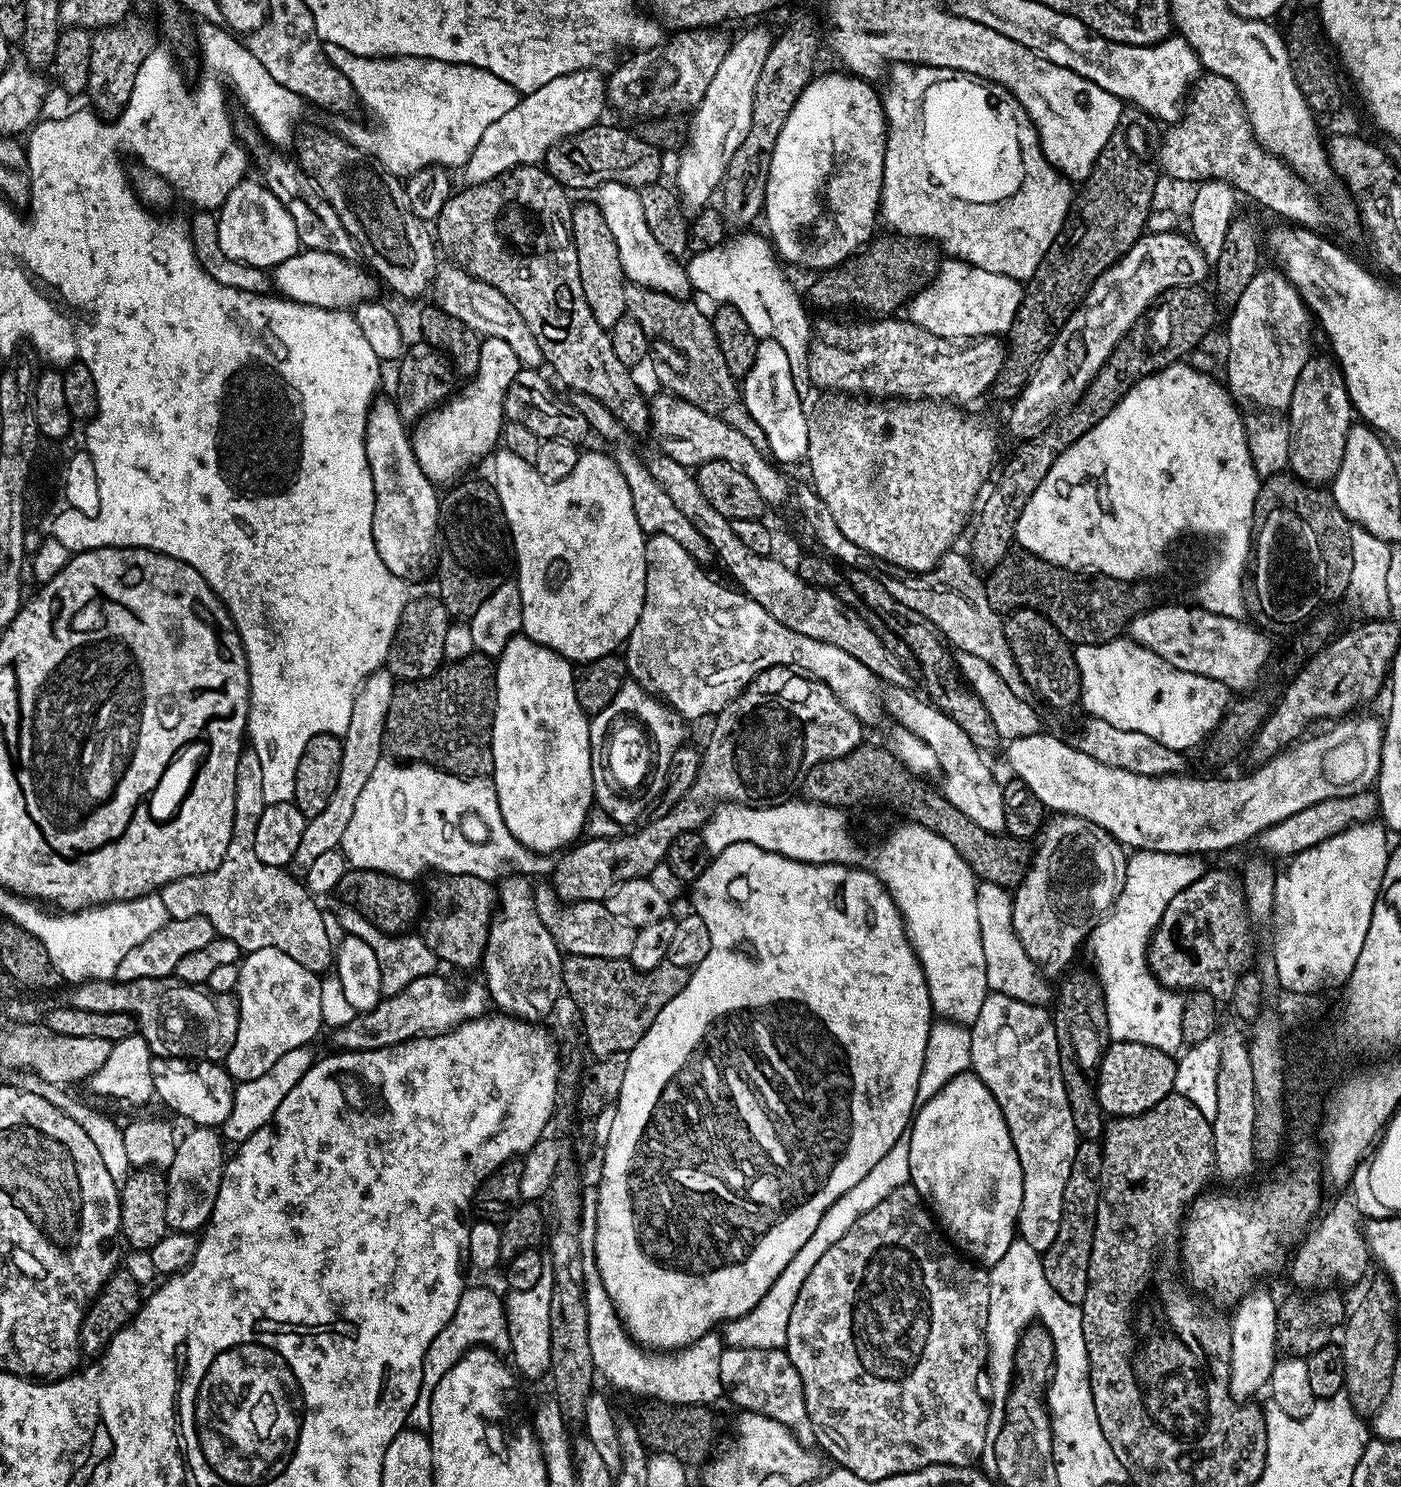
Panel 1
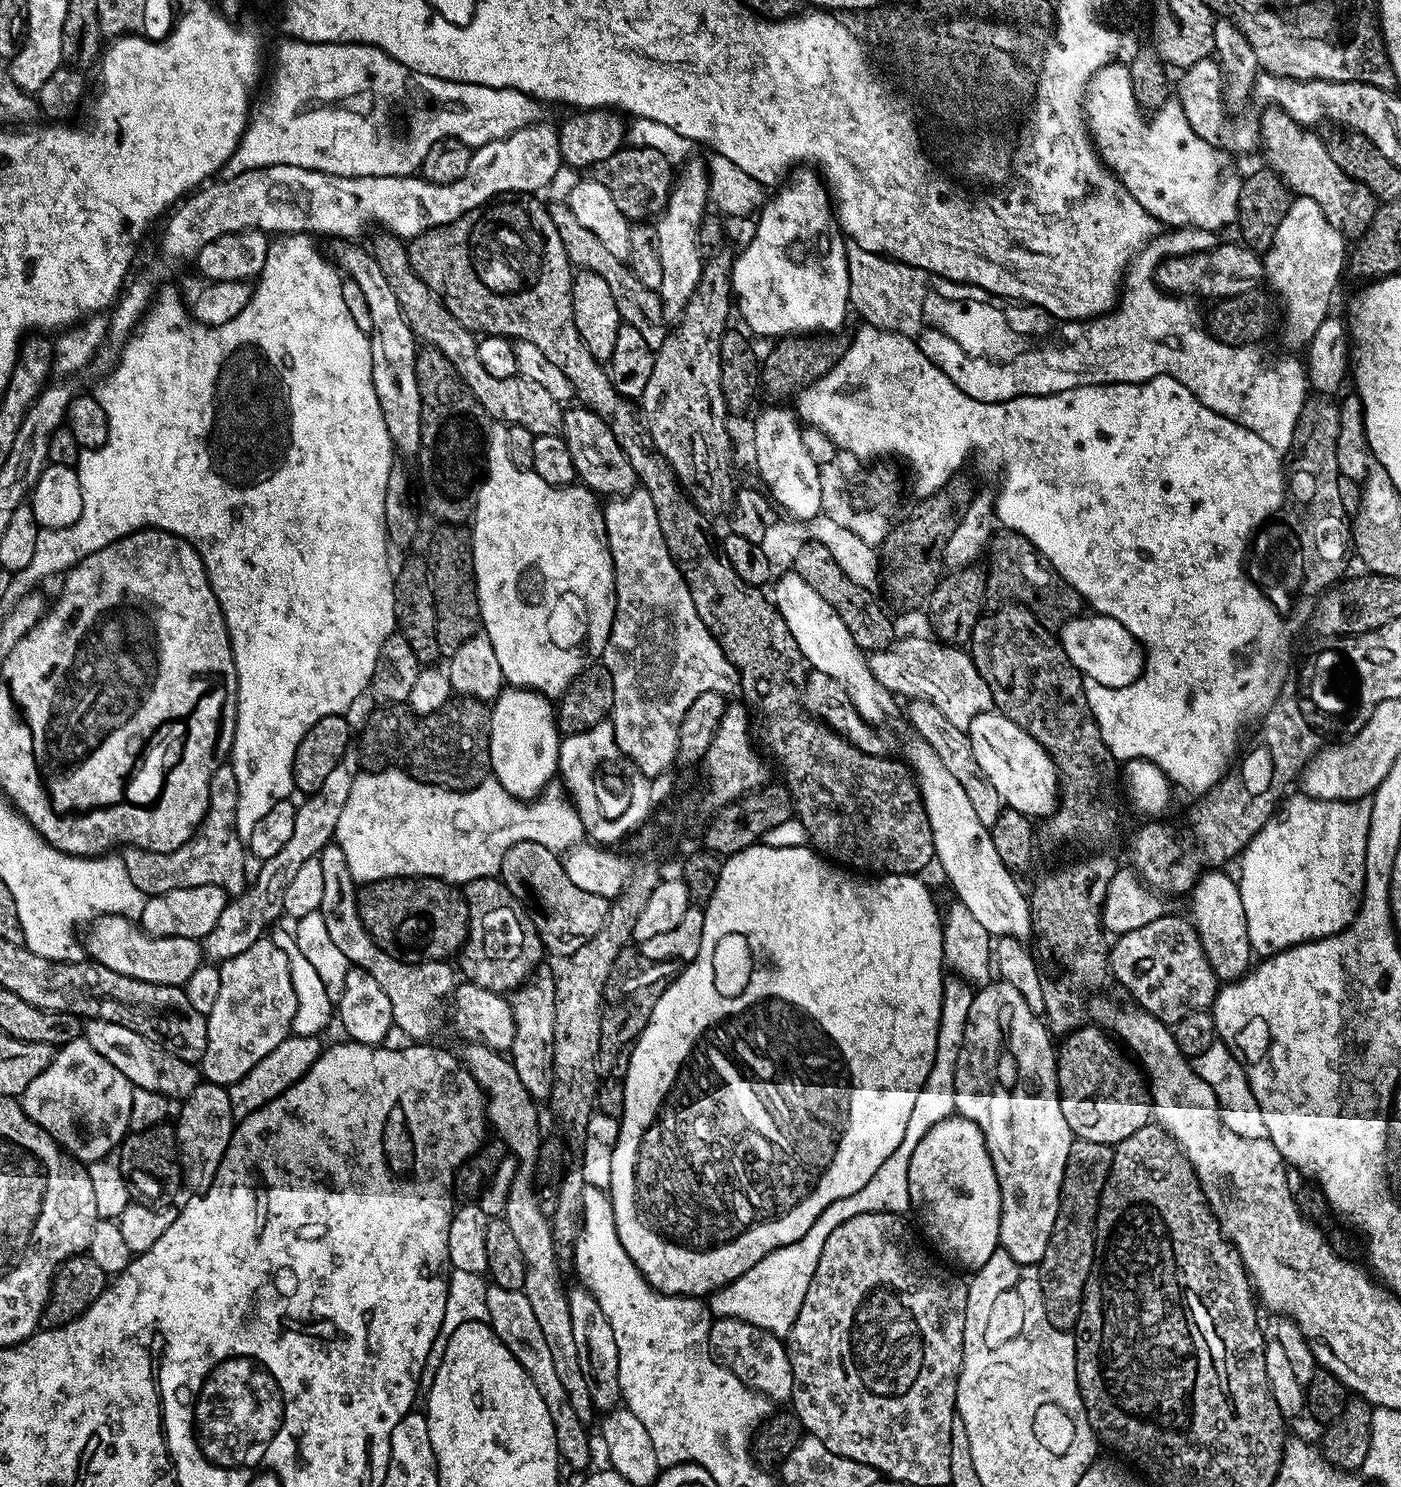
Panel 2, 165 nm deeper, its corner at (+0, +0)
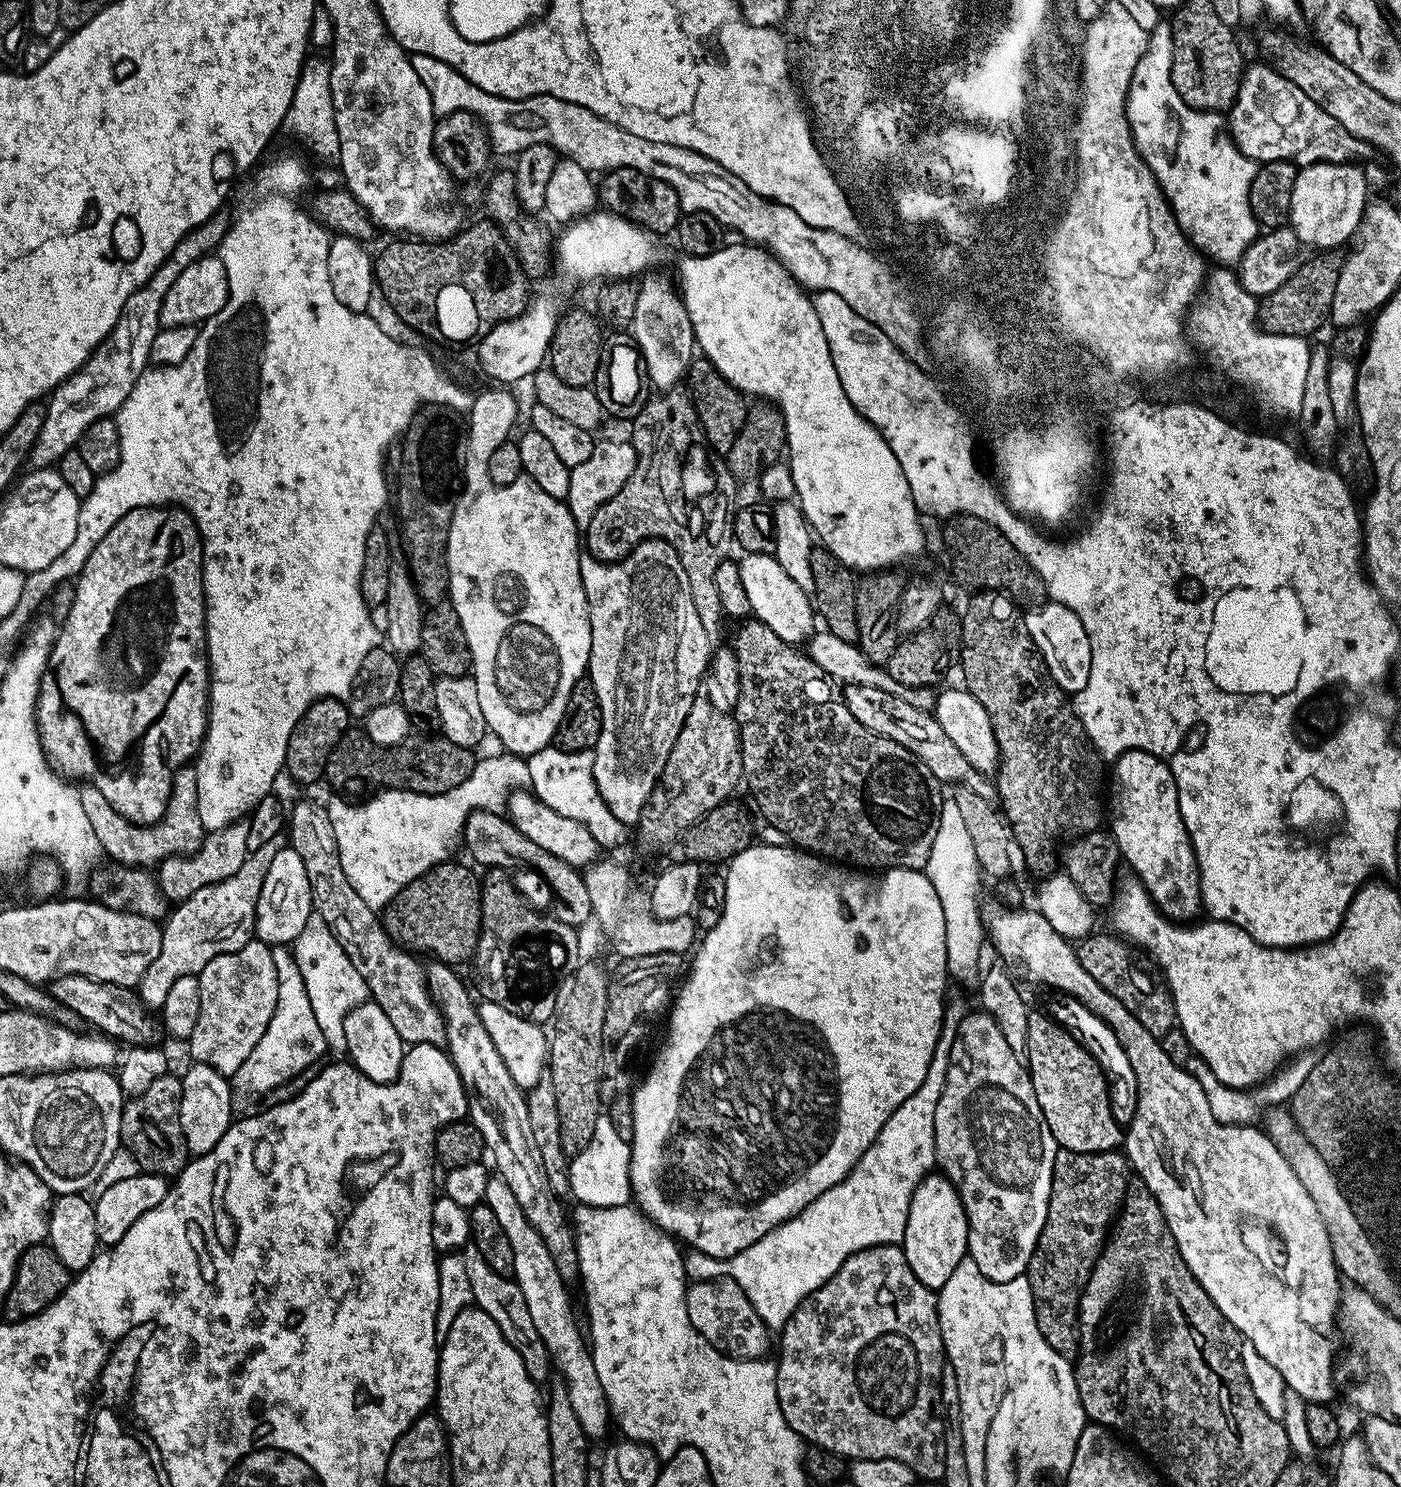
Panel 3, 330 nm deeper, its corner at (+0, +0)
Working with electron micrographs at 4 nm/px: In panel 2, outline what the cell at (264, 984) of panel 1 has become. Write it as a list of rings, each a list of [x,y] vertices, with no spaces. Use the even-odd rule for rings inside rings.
[[[261,938],[258,942],[254,942],[254,946],[250,946],[250,950],[242,950],[242,954],[223,961],[219,965],[219,970],[222,987],[218,990],[214,1010],[206,1014],[208,1041],[206,1054],[198,1062],[198,1067],[207,1083],[229,1086],[248,1075],[262,1058],[266,1058],[290,1035],[292,1019],[296,1013],[296,995],[294,982],[290,978],[290,962],[283,950],[274,946],[271,938]]]

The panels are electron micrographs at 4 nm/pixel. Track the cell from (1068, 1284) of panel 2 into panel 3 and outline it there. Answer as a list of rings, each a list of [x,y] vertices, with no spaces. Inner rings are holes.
[[[1057,1151],[1054,1158],[1054,1178],[1050,1206],[1046,1214],[1046,1226],[1038,1238],[1038,1246],[1028,1263],[1027,1278],[1032,1287],[1032,1297],[1036,1303],[1038,1330],[1046,1342],[1058,1354],[1072,1358],[1080,1350],[1080,1295],[1096,1265],[1096,1259],[1107,1244],[1114,1221],[1124,1202],[1124,1193],[1130,1187],[1130,1165],[1123,1151],[1111,1152],[1070,1152]]]

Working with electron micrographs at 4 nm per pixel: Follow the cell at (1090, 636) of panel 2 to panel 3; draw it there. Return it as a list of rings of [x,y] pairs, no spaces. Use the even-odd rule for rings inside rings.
[[[1045,602],[1031,609],[1032,613],[1024,616],[1024,625],[1034,642],[1034,646],[1040,655],[1044,657],[1044,665],[1048,667],[1048,672],[1054,678],[1054,682],[1063,692],[1075,694],[1086,686],[1090,678],[1090,642],[1086,638],[1086,630],[1074,614],[1066,606],[1055,602]]]

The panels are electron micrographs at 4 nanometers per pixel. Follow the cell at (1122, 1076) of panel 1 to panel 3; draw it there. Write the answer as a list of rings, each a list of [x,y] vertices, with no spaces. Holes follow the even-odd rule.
[[[1036,1011],[1028,1018],[1026,1067],[1032,1075],[1038,1106],[1042,1106],[1042,1114],[1061,1149],[1070,1152],[1111,1152],[1121,1147],[1122,1128],[1116,1125],[1112,1100],[1108,1097],[1108,1080],[1104,1077],[1099,1062],[1062,1025],[1047,1020],[1042,1013]]]

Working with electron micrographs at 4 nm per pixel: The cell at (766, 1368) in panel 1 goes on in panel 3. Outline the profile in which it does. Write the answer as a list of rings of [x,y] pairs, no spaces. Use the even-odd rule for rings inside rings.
[[[725,1279],[698,1280],[687,1286],[689,1288],[688,1293],[684,1296],[684,1312],[688,1315],[689,1322],[692,1323],[690,1326],[692,1332],[702,1334],[702,1338],[706,1338],[706,1342],[710,1346],[714,1346],[714,1350],[727,1352],[736,1360],[759,1360],[769,1355],[768,1336],[770,1336],[770,1330],[762,1322],[758,1310],[754,1310],[750,1298],[746,1298],[742,1286],[738,1286],[738,1282]]]

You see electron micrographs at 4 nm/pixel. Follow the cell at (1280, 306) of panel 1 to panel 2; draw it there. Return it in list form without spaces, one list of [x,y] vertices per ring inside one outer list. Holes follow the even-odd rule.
[[[1296,196],[1286,218],[1263,253],[1264,277],[1271,295],[1284,307],[1284,340],[1303,349],[1330,315],[1332,295],[1346,272],[1346,236],[1327,220],[1318,202]]]

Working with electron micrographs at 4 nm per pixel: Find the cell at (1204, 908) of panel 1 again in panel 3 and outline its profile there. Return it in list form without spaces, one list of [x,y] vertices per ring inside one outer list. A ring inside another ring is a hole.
[[[1107,931],[1099,932],[1085,936],[1075,945],[1076,957],[1078,962],[1082,962],[1082,970],[1086,970],[1086,974],[1090,974],[1090,978],[1094,978],[1094,982],[1098,982],[1102,990],[1123,1000],[1130,1014],[1134,1014],[1134,1018],[1138,1018],[1138,1022],[1142,1022],[1142,1026],[1146,1026],[1150,1034],[1157,1038],[1165,1036],[1171,1028],[1177,1027],[1177,1022],[1172,994],[1161,973],[1156,970],[1147,972],[1140,965],[1139,958],[1135,956],[1137,953],[1129,941]]]

